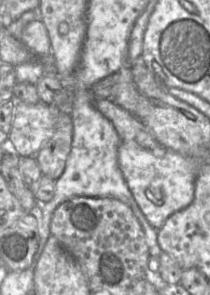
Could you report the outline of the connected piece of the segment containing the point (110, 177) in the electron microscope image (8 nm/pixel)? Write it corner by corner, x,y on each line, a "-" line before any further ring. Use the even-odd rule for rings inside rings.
93,104
93,108
91,109
87,109
79,105
73,105
71,116
73,120
73,137
72,137
71,151
66,161
65,170
61,175
61,177
56,180
55,193
52,200
44,204
41,204
40,209
36,210
37,220
38,220
38,231
39,231
39,247
36,254
34,255
33,265
36,264
37,260
39,259
44,249
47,239
51,236
50,222
51,222
52,214
61,203
73,197
114,198
126,204
133,211
134,215
138,219
143,229
145,235
145,241
149,249
150,257
148,259
148,264
150,264
151,266
150,272
157,275
157,261
155,259
156,257
159,257
160,254
162,253
161,248
159,247
157,242
158,230
156,230
150,225
150,223
147,221
146,217
140,210
120,170
119,163
118,163
118,149
122,142
121,138
119,137
111,121
109,121
102,113
100,113
96,109
94,104

